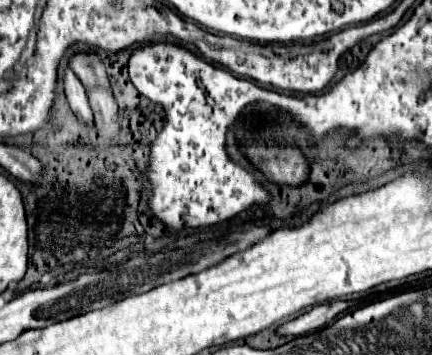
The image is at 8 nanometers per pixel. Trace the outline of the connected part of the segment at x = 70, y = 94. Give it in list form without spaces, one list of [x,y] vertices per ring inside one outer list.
[[[67,67],[65,73],[63,73],[63,91],[65,91],[65,97],[67,97],[73,113],[75,113],[83,123],[91,123],[91,121],[93,121],[93,111],[91,111],[91,107],[89,107],[85,87],[83,87],[83,83],[79,81],[79,77],[77,77],[69,67]]]

